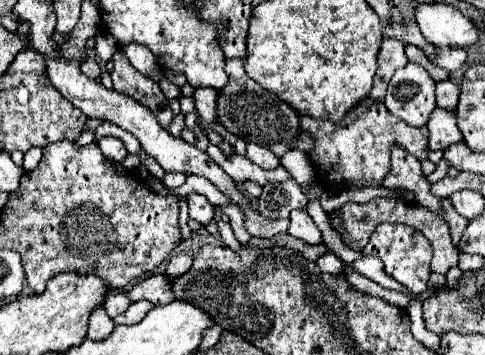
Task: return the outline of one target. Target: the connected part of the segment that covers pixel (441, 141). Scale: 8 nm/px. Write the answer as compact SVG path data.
M435 108L427 128L429 128L427 150L445 150L449 144L455 144L455 142L463 140L461 132L457 128L455 114L449 112L449 110Z

